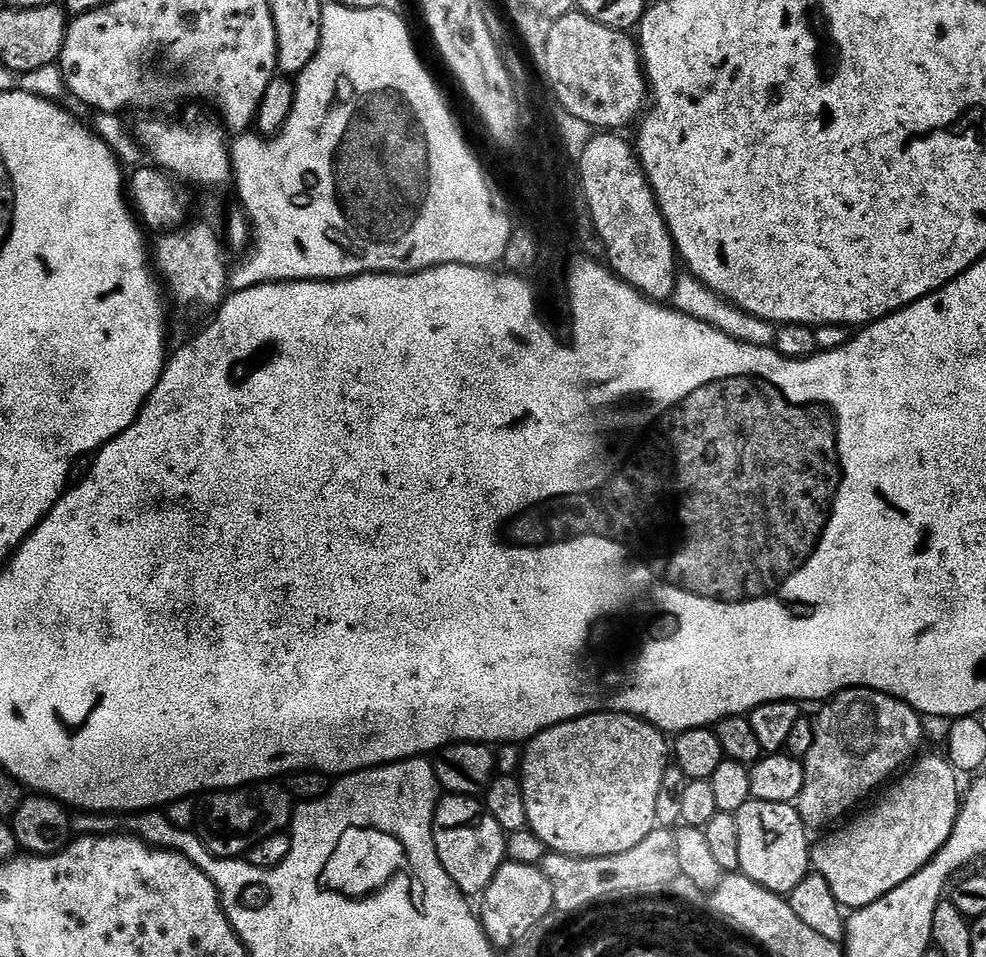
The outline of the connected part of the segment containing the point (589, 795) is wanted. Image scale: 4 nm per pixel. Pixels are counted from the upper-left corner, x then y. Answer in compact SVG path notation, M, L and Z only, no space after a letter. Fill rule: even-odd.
M592 712L589 716L579 716L553 728L542 730L523 745L522 751L524 760L520 764L518 775L522 794L526 797L527 827L534 834L538 834L538 838L542 838L549 852L557 852L572 858L602 858L610 854L623 854L633 846L638 846L638 842L642 842L642 838L646 838L646 834L650 834L658 826L654 806L658 799L658 790L662 786L662 774L670 767L670 740L652 724L644 723L637 716L627 716L625 712Z

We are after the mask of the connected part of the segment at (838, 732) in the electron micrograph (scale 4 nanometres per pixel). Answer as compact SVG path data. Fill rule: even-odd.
M848 688L845 692L836 693L836 695L831 697L831 699L829 699L827 703L825 703L821 708L824 709L822 709L821 712L817 714L817 716L814 716L814 723L816 725L816 729L814 730L814 746L810 746L810 754L806 754L802 758L805 772L805 784L802 786L801 793L798 794L794 803L796 813L800 815L804 825L812 830L822 827L823 824L833 823L832 825L835 825L837 822L843 821L845 817L849 815L849 813L847 814L847 812L850 811L851 808L859 802L859 800L866 799L867 796L870 795L871 792L879 786L879 784L885 783L884 785L887 785L889 781L891 781L893 777L895 777L897 773L899 773L901 769L903 769L905 765L907 765L909 761L911 761L913 757L915 757L917 753L921 751L921 749L919 750L920 743L922 743L924 740L925 721L922 719L920 713L915 712L906 702L902 702L901 700L899 700L898 698L894 698L890 694L879 692L878 690L874 690L873 688Z

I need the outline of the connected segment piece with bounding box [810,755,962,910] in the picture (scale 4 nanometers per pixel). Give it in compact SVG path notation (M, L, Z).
M943 755L923 756L887 789L884 804L862 813L857 820L849 819L840 826L845 828L837 827L832 830L837 832L811 845L810 864L815 875L826 878L834 898L845 909L870 906L902 886L906 878L925 868L950 838L960 813L962 784L960 788L956 769Z

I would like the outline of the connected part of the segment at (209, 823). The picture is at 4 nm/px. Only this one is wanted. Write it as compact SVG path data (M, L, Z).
M257 782L242 788L213 790L199 801L196 809L195 831L201 842L216 855L217 858L240 858L252 849L262 838L270 838L270 834L283 832L292 823L294 800L283 787L275 788L272 782Z

